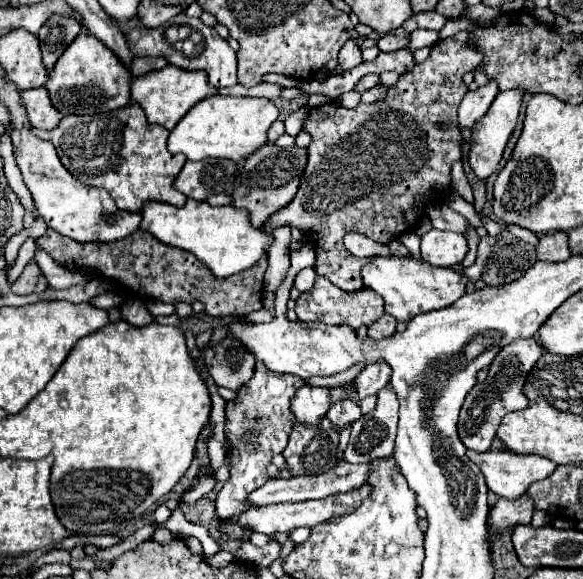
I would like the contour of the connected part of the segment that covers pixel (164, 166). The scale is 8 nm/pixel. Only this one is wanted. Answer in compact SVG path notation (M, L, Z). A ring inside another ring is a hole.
M135 102L105 114L65 116L53 130L31 128L31 132L53 142L59 158L65 160L63 166L83 184L105 188L121 210L139 212L147 200L167 202L173 206L183 206L187 200L187 196L171 186L185 164L185 156L169 154L169 132L159 124L149 124L143 108ZM111 150L113 158L101 158L103 154L109 156Z

